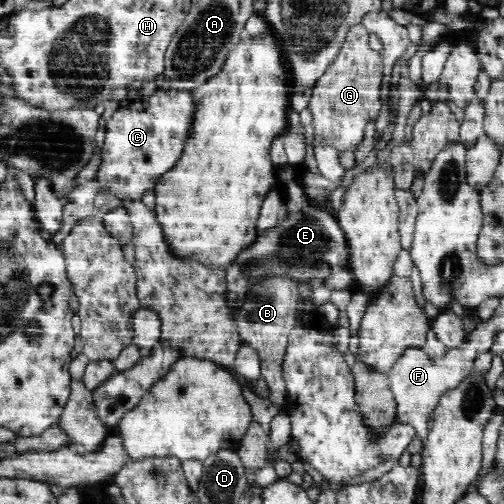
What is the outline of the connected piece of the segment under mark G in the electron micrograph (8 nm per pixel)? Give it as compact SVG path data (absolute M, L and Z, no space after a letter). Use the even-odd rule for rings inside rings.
M362 21L351 26L334 60L314 82L309 100L315 129L314 144L334 145L342 152L351 150L362 143L364 127L369 119L377 118L381 108L382 59L370 48L370 35Z

